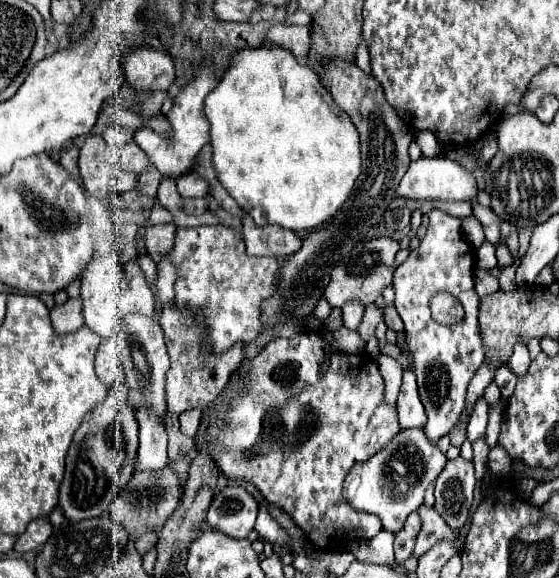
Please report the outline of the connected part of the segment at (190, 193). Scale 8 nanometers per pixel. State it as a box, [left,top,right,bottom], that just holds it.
[176,171,210,198]

